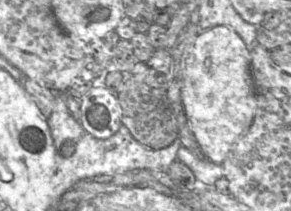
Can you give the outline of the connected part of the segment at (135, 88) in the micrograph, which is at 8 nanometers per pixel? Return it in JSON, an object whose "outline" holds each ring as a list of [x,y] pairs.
{"outline":[[[129,73],[124,74],[124,84],[117,98],[122,109],[122,124],[141,145],[161,150],[178,138],[175,115],[167,98],[167,91],[153,88],[145,82],[135,81]]]}

